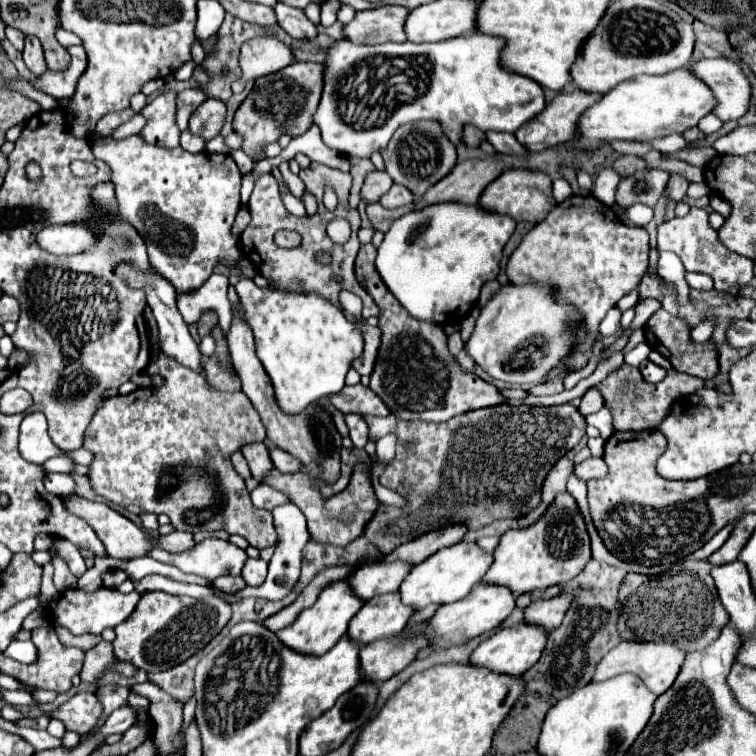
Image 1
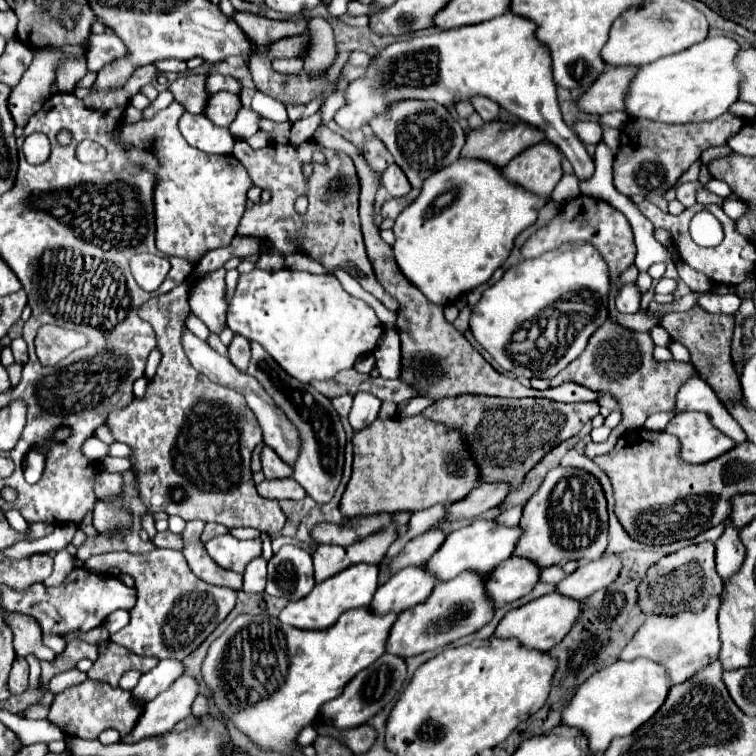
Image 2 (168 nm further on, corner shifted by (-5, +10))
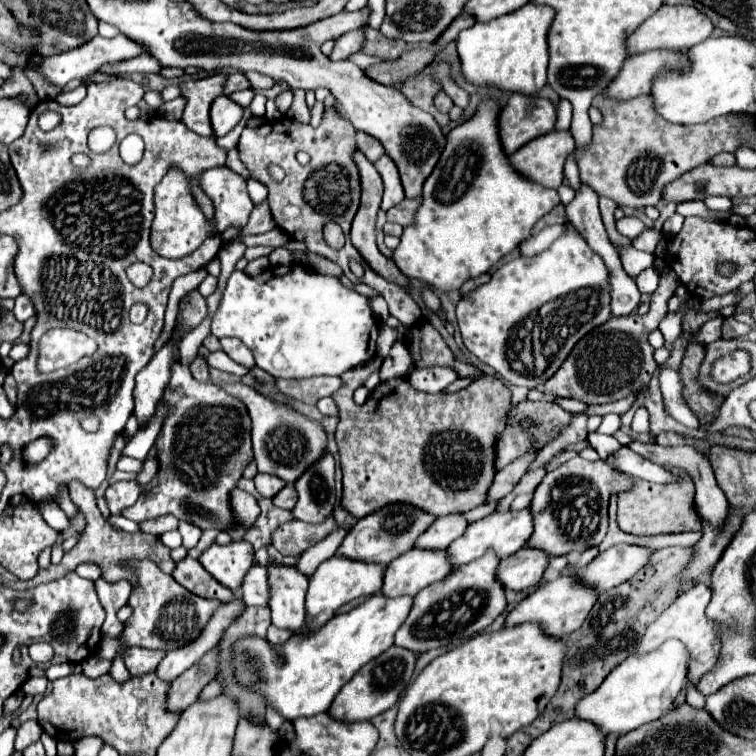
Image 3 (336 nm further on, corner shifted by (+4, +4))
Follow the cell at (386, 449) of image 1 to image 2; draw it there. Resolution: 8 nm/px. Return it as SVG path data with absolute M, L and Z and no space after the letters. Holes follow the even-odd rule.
M416 398L416 400L408 400L408 402L402 402L400 406L398 406L398 410L400 410L400 416L410 416L410 414L420 414L424 408L428 408L428 406L432 406L432 402L436 402L436 400L432 400L432 398Z

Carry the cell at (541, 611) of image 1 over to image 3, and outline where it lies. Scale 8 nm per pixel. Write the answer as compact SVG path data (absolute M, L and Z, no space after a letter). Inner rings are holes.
M617 544L605 552L599 552L599 556L595 556L593 562L589 562L577 574L577 578L591 590L605 592L619 586L621 582L627 582L649 562L649 554L651 550L647 548Z

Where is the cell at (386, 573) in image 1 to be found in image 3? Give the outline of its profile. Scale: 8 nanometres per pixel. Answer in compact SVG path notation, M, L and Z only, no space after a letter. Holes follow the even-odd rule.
M449 514L437 518L417 540L417 550L445 550L455 538L459 538L467 528L467 520L461 514Z

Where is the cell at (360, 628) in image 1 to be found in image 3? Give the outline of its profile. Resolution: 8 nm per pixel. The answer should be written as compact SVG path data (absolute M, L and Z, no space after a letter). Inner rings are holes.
M407 550L385 570L383 596L397 598L401 594L417 596L419 590L443 580L451 572L445 550Z

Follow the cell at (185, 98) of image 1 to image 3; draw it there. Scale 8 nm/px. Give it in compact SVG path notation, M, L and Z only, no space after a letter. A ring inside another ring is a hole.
M233 72L233 74L227 76L227 82L223 84L223 96L231 96L233 92L243 90L243 88L249 88L249 86L251 86L251 84L249 84L249 80L247 80L245 74Z

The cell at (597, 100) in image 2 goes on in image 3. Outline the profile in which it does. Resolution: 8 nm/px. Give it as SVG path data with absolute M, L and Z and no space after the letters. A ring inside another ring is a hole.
M653 50L647 54L637 54L635 58L627 58L623 70L619 70L617 78L613 78L611 86L607 86L603 94L617 102L649 94L653 76L663 66L675 68L683 60L685 60L683 52L669 52L669 50Z

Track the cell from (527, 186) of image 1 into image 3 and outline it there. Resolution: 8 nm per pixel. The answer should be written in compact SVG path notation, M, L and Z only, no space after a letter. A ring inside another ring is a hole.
M551 132L509 156L509 164L529 182L545 188L559 188L563 184L565 158L575 150L571 132Z

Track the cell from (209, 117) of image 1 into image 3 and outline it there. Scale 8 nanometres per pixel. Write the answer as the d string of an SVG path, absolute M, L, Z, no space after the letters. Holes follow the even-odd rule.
M219 96L211 106L211 126L217 136L231 132L243 118L245 110L227 96Z

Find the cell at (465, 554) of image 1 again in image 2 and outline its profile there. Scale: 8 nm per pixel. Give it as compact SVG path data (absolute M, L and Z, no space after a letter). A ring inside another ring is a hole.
M476 518L472 524L454 530L448 534L446 542L440 546L440 550L436 552L436 556L432 556L432 560L426 562L428 570L432 570L440 582L444 580L452 580L456 578L460 572L464 570L474 570L474 572L482 572L488 574L492 572L502 560L506 560L508 556L512 556L518 538L522 536L522 528L520 526L502 526L496 520L484 520L484 518Z

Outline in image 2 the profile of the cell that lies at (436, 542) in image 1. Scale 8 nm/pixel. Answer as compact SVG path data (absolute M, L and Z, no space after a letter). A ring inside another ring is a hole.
M482 482L478 488L470 492L468 498L460 500L460 504L448 506L448 520L462 520L462 518L478 518L486 510L498 506L504 502L504 498L510 494L510 484L506 482Z

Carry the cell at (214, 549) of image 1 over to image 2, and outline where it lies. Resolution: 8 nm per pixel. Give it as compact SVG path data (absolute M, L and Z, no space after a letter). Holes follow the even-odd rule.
M224 534L224 536L212 538L206 544L206 550L218 566L242 574L246 570L248 562L262 554L262 540L260 538L256 538L256 540L238 540L230 534Z

